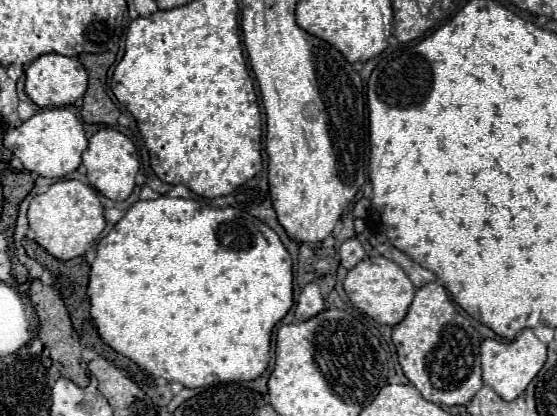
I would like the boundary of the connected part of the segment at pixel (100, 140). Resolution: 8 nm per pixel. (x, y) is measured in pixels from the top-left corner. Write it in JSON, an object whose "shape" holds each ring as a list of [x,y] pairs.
{"shape":[[[108,127],[98,129],[90,137],[90,145],[82,155],[82,163],[88,169],[88,181],[104,197],[108,197],[112,201],[124,201],[134,191],[134,179],[136,179],[136,173],[140,169],[140,163],[136,157],[134,143],[126,135],[122,135],[120,131],[108,129]]]}

